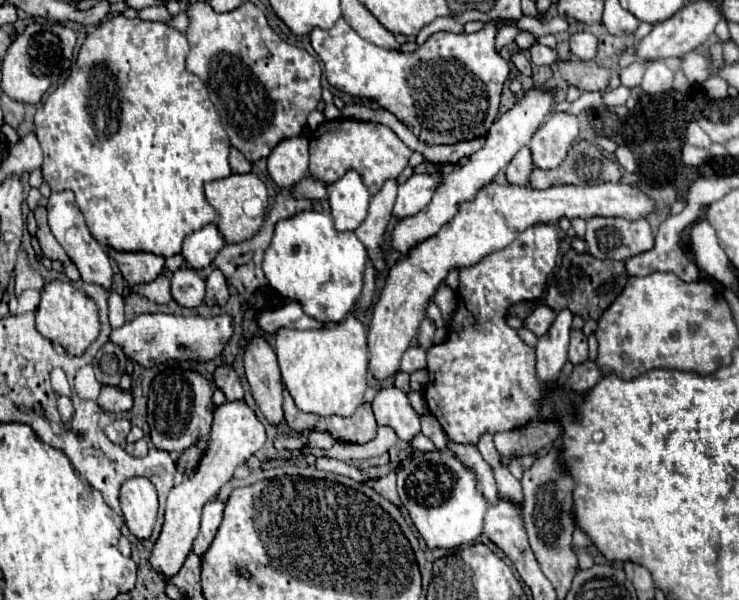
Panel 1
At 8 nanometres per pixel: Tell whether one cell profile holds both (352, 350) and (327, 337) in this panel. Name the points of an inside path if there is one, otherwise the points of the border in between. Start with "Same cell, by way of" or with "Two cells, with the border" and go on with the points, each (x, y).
Same cell, by way of (342, 337)

